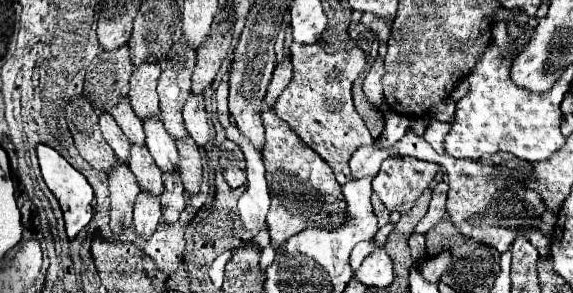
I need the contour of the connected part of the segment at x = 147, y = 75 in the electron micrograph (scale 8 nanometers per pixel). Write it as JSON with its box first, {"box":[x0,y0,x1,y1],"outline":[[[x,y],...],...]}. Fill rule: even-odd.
{"box":[128,65,160,119],"outline":[[[142,65],[134,69],[130,77],[128,97],[130,97],[134,113],[140,119],[160,117],[160,105],[158,105],[158,93],[156,93],[158,77],[160,77],[158,65]]]}

